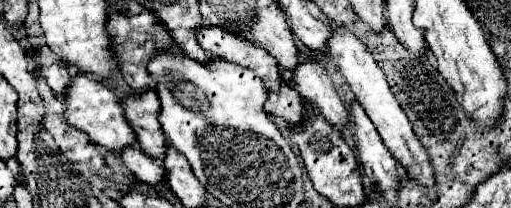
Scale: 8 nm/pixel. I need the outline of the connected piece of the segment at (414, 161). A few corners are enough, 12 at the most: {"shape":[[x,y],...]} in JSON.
{"shape":[[335,27],[329,55],[385,147],[435,189],[431,157],[369,49]]}

